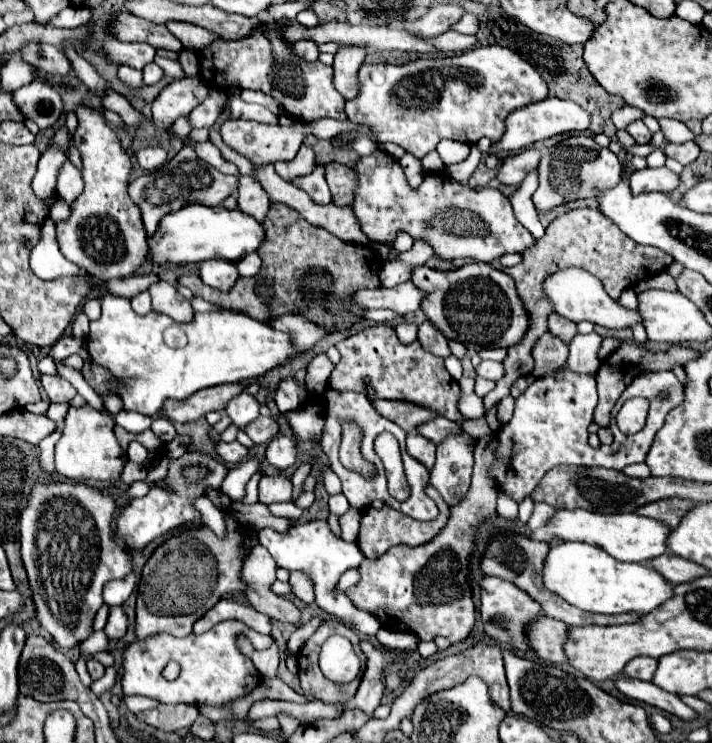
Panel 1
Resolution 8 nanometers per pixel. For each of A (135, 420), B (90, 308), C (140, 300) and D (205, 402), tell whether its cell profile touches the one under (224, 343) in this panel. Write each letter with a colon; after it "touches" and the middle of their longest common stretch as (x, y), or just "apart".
A: touches (138, 412)
B: touches (101, 309)
C: touches (136, 311)
D: touches (203, 388)

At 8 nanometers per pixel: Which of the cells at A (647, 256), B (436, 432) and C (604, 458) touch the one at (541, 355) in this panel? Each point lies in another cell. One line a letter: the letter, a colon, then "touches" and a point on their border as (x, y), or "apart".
A: touches (531, 352)
B: apart
C: touches (549, 372)

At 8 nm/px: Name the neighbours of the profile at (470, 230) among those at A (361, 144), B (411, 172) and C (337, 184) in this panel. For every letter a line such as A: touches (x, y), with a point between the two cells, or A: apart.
A: touches (370, 154)
B: touches (407, 180)
C: touches (356, 185)

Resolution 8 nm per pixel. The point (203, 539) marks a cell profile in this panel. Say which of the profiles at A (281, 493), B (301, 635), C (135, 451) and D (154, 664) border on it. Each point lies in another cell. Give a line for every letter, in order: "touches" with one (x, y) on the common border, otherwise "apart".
A: apart
B: apart
C: apart
D: touches (167, 633)

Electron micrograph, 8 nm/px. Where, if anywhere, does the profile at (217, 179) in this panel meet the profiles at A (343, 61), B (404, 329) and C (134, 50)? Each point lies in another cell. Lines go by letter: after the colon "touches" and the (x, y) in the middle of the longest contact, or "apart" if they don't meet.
A: apart
B: apart
C: apart

